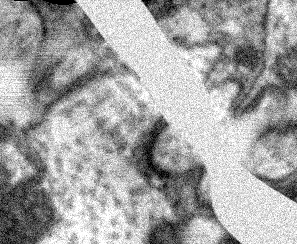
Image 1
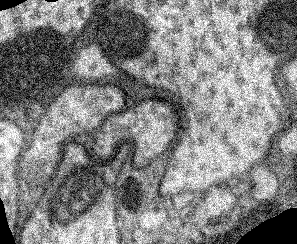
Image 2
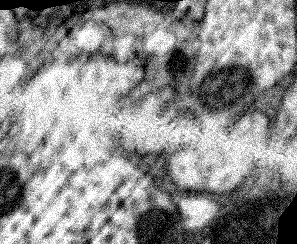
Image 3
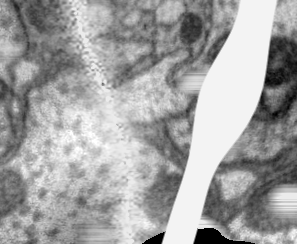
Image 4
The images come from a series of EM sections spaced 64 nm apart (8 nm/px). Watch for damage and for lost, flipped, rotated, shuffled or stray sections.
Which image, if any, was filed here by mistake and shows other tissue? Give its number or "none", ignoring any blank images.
none

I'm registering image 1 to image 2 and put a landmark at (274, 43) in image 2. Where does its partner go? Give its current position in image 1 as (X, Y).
(37, 202)

